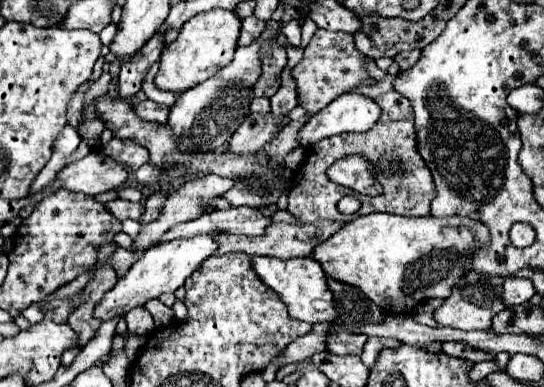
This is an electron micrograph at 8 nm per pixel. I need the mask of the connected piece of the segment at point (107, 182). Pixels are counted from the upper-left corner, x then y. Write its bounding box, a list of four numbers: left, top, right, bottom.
[57,150,127,196]

